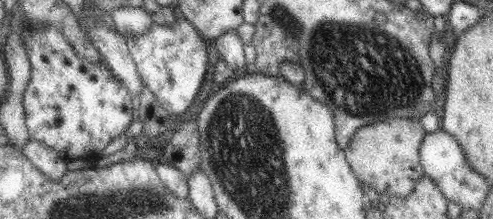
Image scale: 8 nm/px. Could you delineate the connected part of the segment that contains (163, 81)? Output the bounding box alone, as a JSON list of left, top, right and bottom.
[127,17,208,114]

